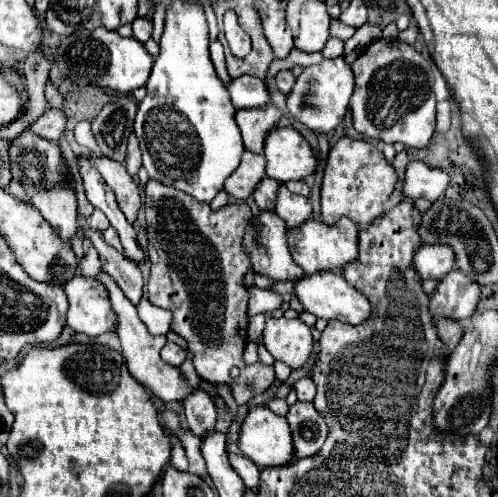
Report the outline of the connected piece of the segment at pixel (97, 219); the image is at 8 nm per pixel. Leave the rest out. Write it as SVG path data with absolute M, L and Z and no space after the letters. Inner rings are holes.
M94 209L94 213L92 213L92 217L90 217L90 227L92 229L98 229L98 231L104 231L104 229L108 229L110 227L110 223L108 223L108 217L100 211L100 209Z

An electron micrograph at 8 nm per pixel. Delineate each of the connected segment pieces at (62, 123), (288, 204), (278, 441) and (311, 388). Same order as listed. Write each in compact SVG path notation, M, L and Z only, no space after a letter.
M48 109L42 117L38 117L38 121L34 121L30 125L30 131L42 139L50 139L56 141L66 127L66 115L60 109Z
M280 187L278 191L278 203L276 203L276 213L288 223L290 229L300 227L312 217L312 205L308 197L294 195L286 187Z
M268 407L250 409L240 429L240 451L258 467L284 467L294 461L294 441L286 417L272 413Z
M306 377L294 383L294 391L298 393L298 401L312 401L316 395L316 385L310 377Z

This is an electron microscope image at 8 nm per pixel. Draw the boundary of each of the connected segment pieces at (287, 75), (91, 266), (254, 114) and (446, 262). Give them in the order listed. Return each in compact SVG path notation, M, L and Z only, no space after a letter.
M280 71L280 73L276 75L276 85L278 85L278 89L280 89L284 95L288 95L288 93L292 91L294 83L296 83L296 77L292 75L292 71Z
M84 239L84 259L80 261L80 273L82 273L82 277L92 277L92 279L96 279L98 271L100 271L98 253L96 253L96 249L92 247L92 243L88 243L88 241Z
M260 107L260 109L240 109L236 113L236 123L242 131L244 147L252 153L262 153L266 135L278 127L278 121L282 119L282 113L274 107Z
M424 245L414 255L414 267L422 279L442 279L454 269L454 249L450 245Z

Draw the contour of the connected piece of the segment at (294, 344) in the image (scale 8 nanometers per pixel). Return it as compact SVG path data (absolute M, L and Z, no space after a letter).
M270 317L264 327L266 349L274 355L274 359L284 361L292 369L300 369L314 347L312 331L300 319L274 319Z

